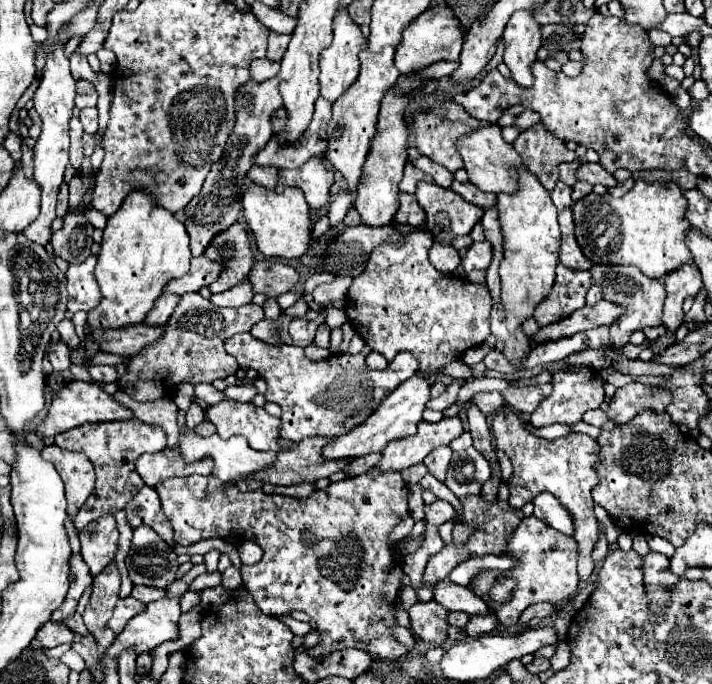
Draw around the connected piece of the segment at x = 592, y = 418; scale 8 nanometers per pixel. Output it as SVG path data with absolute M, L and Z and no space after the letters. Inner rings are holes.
M592 409L584 415L584 421L590 425L596 425L596 427L602 427L608 421L608 415L602 409Z

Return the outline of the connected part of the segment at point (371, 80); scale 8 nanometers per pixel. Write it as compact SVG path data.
M384 47L380 53L360 51L360 75L358 79L336 99L332 107L332 121L328 123L328 151L324 157L344 175L348 187L354 189L362 177L362 165L370 151L370 145L376 135L376 119L380 111L380 101L392 83L398 79L398 71L394 69L394 47Z

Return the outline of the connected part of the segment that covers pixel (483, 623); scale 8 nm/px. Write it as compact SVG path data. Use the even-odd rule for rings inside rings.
M490 613L490 615L486 615L486 617L482 617L482 615L472 615L472 617L470 617L470 623L468 623L464 629L466 629L466 633L468 633L470 637L480 637L480 635L490 633L490 631L496 627L496 623L498 623L498 619L496 619L494 613Z

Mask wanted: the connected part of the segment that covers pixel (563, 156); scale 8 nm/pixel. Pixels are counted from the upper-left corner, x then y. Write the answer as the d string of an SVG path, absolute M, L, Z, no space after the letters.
M542 123L522 131L514 141L514 149L520 153L526 169L538 175L548 191L556 187L556 167L570 161L570 149L564 145L564 141L546 131Z

